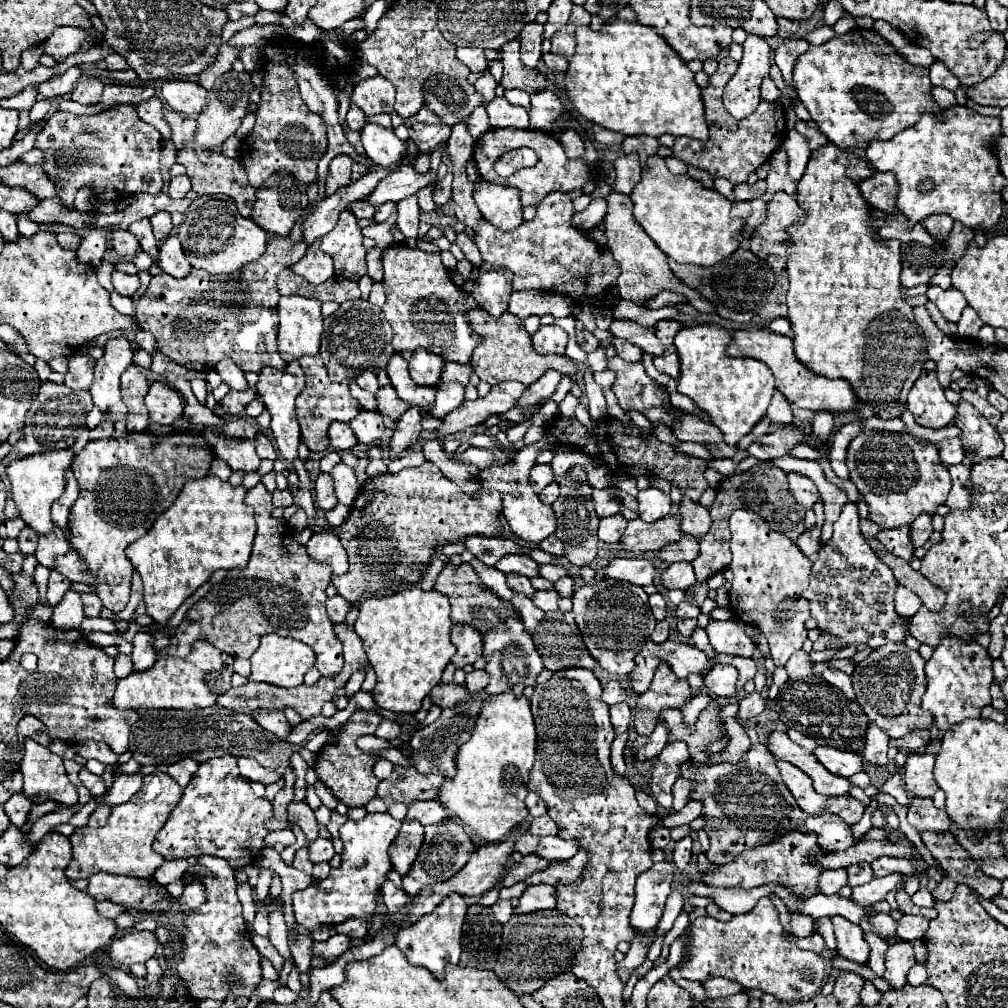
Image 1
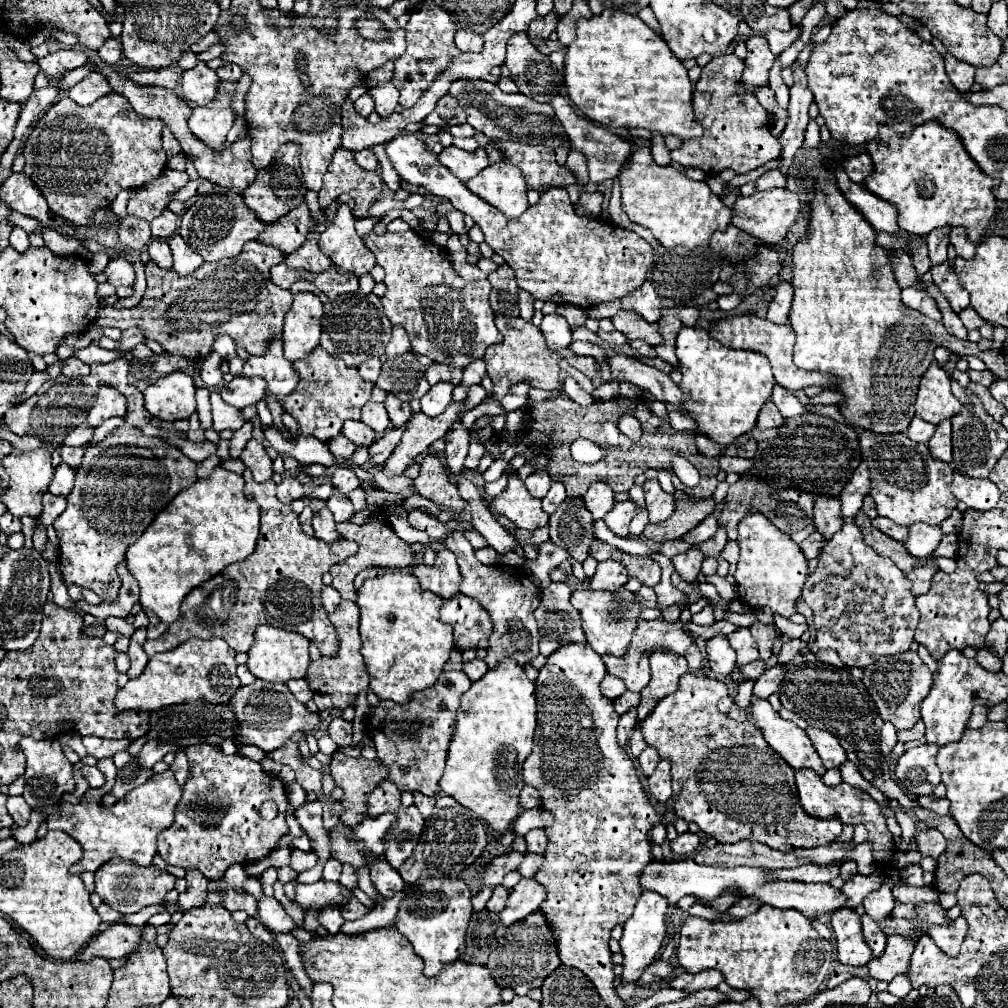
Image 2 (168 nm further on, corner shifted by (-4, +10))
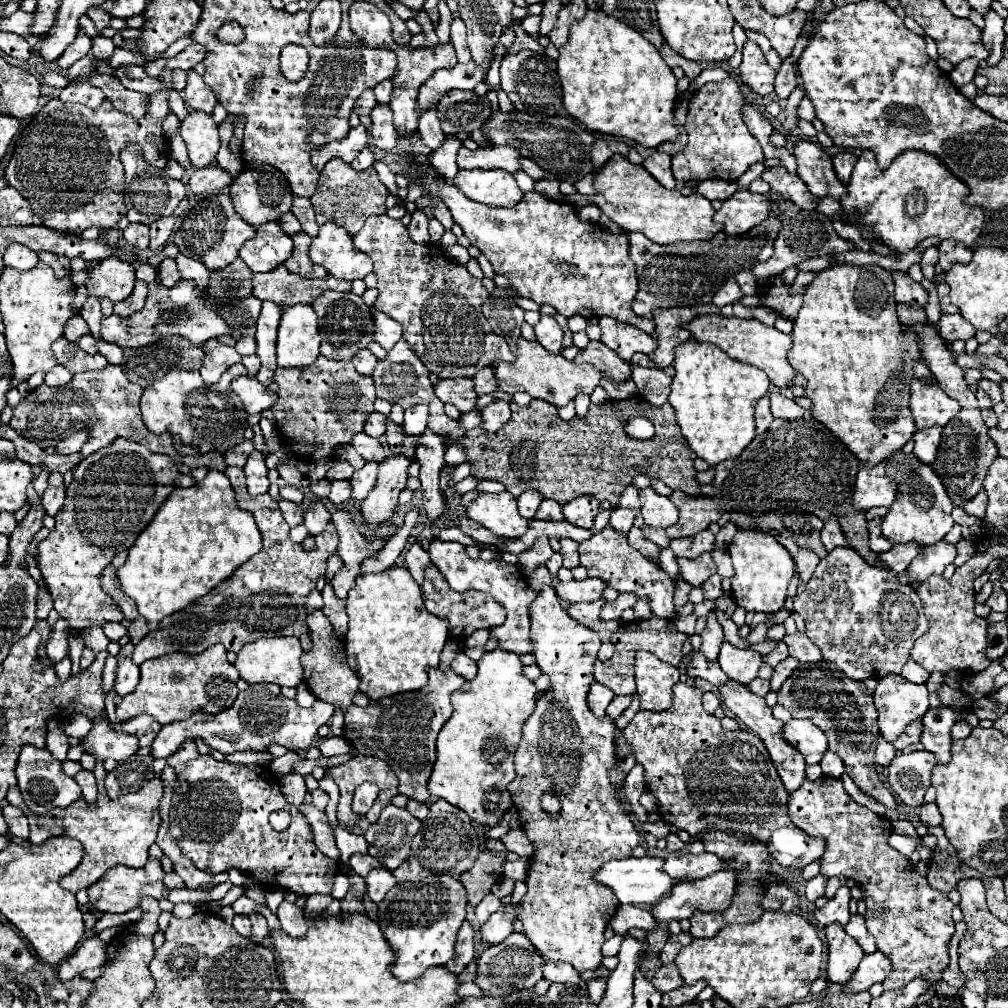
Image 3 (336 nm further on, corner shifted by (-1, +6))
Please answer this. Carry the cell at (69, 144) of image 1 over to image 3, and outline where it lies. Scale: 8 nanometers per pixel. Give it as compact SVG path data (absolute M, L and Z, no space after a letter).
M191 44L183 52L179 52L175 58L167 60L163 74L157 76L157 80L165 86L165 90L149 94L149 108L141 120L135 120L133 116L125 116L123 112L117 112L109 100L105 100L95 110L81 106L81 104L49 100L37 114L21 122L23 126L13 142L13 156L3 174L7 180L7 186L15 188L21 196L25 196L25 200L31 202L33 212L51 230L81 234L93 224L99 224L103 228L117 228L117 222L125 216L125 206L123 206L123 184L125 182L123 182L123 164L119 160L121 148L125 148L127 144L139 144L143 148L147 164L153 164L155 168L165 168L167 142L163 138L161 122L169 112L167 92L171 90L171 72L175 68L191 70L203 58L205 58L205 48L201 44Z

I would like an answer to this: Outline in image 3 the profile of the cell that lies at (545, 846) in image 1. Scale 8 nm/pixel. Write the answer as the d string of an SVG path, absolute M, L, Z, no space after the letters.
M515 828L515 830L509 830L501 842L505 844L505 848L509 852L515 852L519 858L531 858L533 856L533 844L529 842L529 838L525 836L523 828Z

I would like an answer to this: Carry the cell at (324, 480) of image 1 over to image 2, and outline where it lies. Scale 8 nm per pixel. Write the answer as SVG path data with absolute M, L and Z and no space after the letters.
M332 488L332 496L326 500L326 506L334 514L334 520L336 522L346 522L354 514L354 508L352 508L350 498L344 496L342 492L338 492L338 488Z

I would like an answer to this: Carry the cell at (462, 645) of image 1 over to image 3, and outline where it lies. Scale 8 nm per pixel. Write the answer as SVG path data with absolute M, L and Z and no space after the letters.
M437 566L425 568L425 584L421 586L421 592L423 592L425 608L435 616L445 618L449 622L449 632L453 636L467 638L479 628L489 630L497 624L505 622L505 608L501 608L501 604L497 604L497 600L493 600L493 596L487 596L485 592L477 592L477 590L469 590L469 592L461 592L461 594L453 592L449 588L449 584L445 584L445 576L441 576Z

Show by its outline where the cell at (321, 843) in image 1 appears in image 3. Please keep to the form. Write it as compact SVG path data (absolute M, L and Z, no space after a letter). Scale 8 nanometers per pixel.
M353 854L349 864L351 864L353 872L357 872L359 876L367 876L369 870L373 870L373 868L383 868L383 864L369 854Z

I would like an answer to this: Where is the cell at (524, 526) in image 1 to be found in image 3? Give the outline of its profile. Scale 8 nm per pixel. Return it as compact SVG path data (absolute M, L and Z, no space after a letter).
M509 492L479 494L465 514L501 538L519 538L529 528L529 520L519 516L517 500Z

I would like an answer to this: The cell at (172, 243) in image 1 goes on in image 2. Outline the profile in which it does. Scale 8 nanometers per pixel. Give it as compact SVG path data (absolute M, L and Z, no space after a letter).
M180 234L172 236L172 240L168 240L170 248L172 248L172 256L174 256L174 270L184 276L184 274L192 274L204 260L194 252L190 250L190 246L182 240Z

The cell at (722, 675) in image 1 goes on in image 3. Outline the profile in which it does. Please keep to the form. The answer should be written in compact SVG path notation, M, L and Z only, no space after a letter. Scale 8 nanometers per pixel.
M709 612L707 614L707 626L705 630L701 632L701 638L703 638L703 646L701 646L701 652L707 656L709 662L717 662L717 656L719 656L719 648L723 644L723 628L715 616L715 612Z

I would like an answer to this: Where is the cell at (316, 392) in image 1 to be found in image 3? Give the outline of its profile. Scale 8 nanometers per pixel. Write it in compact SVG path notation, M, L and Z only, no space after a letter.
M325 356L305 368L277 368L275 382L279 386L279 400L271 408L275 424L287 452L299 460L327 460L335 452L333 446L351 444L353 436L363 432L377 398L371 376L357 374L353 362L337 362Z

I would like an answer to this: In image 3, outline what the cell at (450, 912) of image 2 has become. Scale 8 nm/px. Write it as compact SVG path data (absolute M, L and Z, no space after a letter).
M429 876L419 882L403 882L393 886L385 900L377 904L377 922L385 940L397 954L391 974L399 982L417 980L427 968L443 966L455 954L455 940L465 922L467 892L463 884L451 876Z

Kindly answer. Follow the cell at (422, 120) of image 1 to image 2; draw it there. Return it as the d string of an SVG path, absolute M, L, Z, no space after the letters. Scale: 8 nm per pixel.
M450 94L442 96L440 104L436 104L436 112L438 112L438 114L440 114L440 118L442 118L444 122L448 122L448 124L450 124L452 120L454 120L454 124L464 124L464 122L466 122L464 112L460 110L458 102L456 102Z

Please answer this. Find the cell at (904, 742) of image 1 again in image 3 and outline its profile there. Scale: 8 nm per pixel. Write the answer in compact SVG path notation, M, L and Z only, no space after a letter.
M917 718L917 720L913 720L913 724L909 724L909 726L905 728L905 732L893 742L893 746L895 746L897 750L903 750L903 748L919 742L921 732L923 732L923 724L921 724L921 718Z

